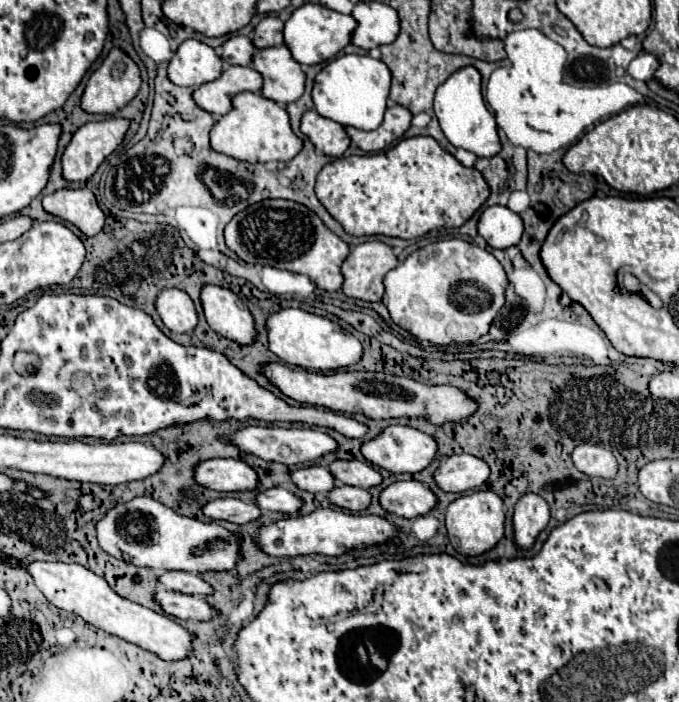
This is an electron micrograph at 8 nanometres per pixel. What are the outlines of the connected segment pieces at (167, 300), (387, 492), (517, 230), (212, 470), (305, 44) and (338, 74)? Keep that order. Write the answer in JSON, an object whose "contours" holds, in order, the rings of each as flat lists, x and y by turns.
{"contours":[[[167,288,157,294,155,300,157,314,161,316,163,324,173,332,193,332,197,324,197,312,191,298,177,288]],[[419,480,395,482,381,492,381,506,401,518,419,518,429,514,437,504,437,496,431,488]],[[489,206,483,210,483,214,479,218,479,236,483,236,491,248,515,246,515,244,519,244,519,240,523,236,523,220,519,214,511,212,507,206]],[[215,458,205,460,195,470,195,480,217,492,245,492,261,486,257,472,243,460]],[[307,2,301,8,297,8,291,18,285,22,285,46,291,50,293,58,299,64,321,64,329,58,337,56,353,38,353,30,357,28,357,20,349,14,341,14,335,10,329,10,321,4]],[[343,54,331,60,315,78,313,102,315,110,343,126,355,126,359,130,375,130,383,122,387,110,387,98,391,88,391,70,383,60,375,60,369,54]]]}

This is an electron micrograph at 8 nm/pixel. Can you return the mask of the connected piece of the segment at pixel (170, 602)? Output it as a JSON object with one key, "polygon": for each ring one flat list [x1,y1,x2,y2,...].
{"polygon":[[159,590,157,600,167,614,171,614,175,618,183,618,183,620,203,620,203,622,207,622,207,620,213,620,221,614,203,596,189,596,189,594]]}

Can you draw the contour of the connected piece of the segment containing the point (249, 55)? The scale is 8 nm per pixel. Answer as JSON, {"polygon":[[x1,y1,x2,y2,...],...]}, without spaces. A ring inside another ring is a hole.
{"polygon":[[233,36,223,44,223,62,227,64,237,64,237,66,251,66,255,46,249,38,245,36]]}

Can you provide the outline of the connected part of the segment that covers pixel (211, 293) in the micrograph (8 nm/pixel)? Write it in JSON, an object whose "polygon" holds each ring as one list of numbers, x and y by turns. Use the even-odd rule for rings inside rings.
{"polygon":[[203,284,201,304,211,330,239,344,255,340,253,316,235,292,217,284]]}

